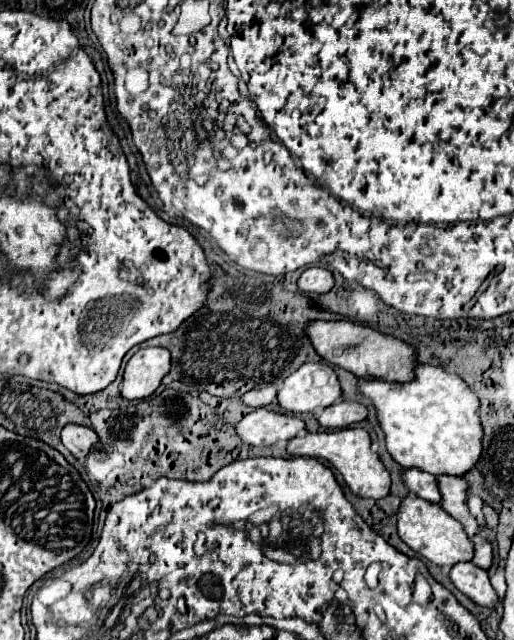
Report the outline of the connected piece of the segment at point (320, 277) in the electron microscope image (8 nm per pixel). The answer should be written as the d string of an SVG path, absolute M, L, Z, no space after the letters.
M312 266L312 268L306 268L300 278L298 278L298 288L302 292L314 292L314 294L326 294L330 292L330 288L334 286L334 278L332 278L332 272L326 270L326 268L320 268L320 266Z

